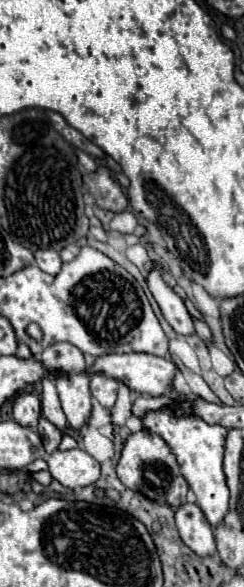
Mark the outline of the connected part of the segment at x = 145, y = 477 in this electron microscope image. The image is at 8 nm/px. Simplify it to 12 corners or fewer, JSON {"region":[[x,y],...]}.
{"region":[[133,432],[117,462],[119,480],[173,508],[187,482],[163,438]]}

